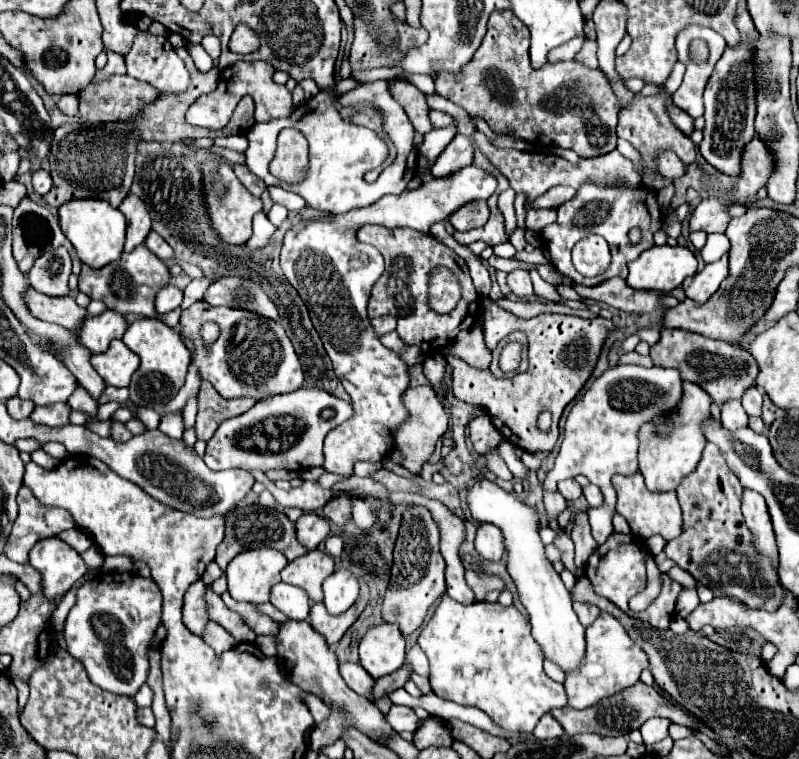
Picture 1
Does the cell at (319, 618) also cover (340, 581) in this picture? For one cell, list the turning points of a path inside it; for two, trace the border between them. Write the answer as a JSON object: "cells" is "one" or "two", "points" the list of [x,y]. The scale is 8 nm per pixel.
{"cells":"two","points":[[323,602],[327,611],[332,616],[343,614],[357,602],[359,578]]}

